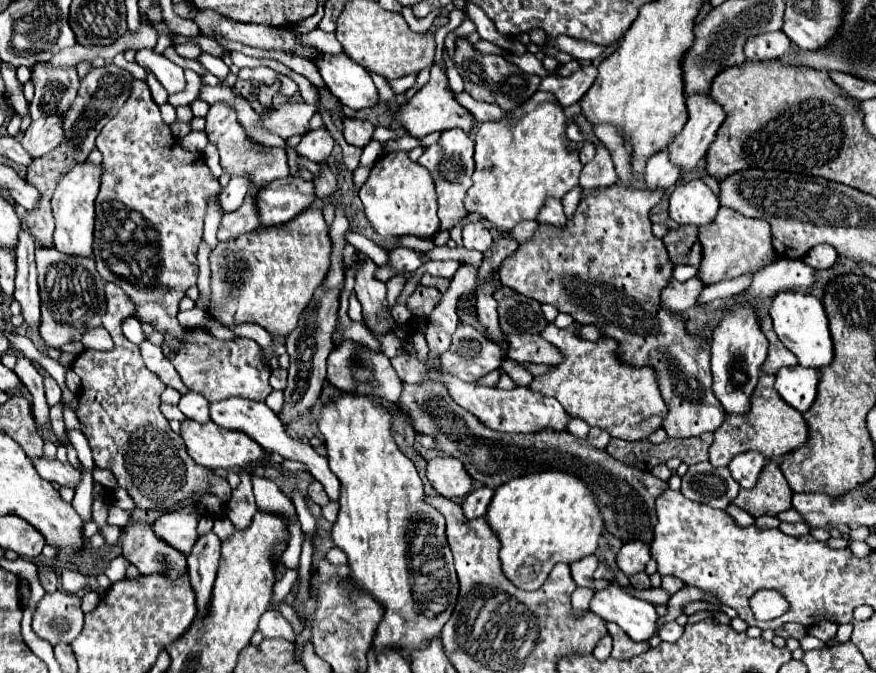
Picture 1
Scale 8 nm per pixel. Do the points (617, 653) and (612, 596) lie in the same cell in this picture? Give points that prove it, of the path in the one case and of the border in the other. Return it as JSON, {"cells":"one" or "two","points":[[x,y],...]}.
{"cells":"two","points":[[607,622],[616,623],[616,625],[619,625],[629,635],[629,638],[632,638],[634,641],[644,642],[648,640]]}

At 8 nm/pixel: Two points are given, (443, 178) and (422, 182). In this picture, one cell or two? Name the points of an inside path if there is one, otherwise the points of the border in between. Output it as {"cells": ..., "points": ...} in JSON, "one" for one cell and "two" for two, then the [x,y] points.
{"cells":"two","points":[[418,162],[428,170],[435,185],[438,202],[437,214],[440,220],[438,232]]}

